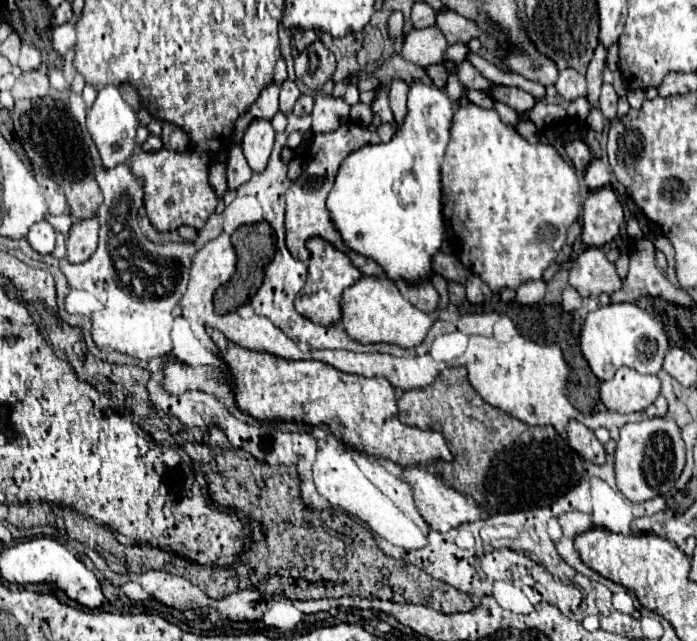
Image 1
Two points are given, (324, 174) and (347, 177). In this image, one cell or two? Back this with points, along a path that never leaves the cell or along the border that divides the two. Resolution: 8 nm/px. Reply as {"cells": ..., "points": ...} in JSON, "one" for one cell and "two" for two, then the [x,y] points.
{"cells":"two","points":[[330,215],[326,208],[326,200],[330,190],[333,188],[342,160],[347,158],[348,154],[358,150],[360,146],[369,144]]}

